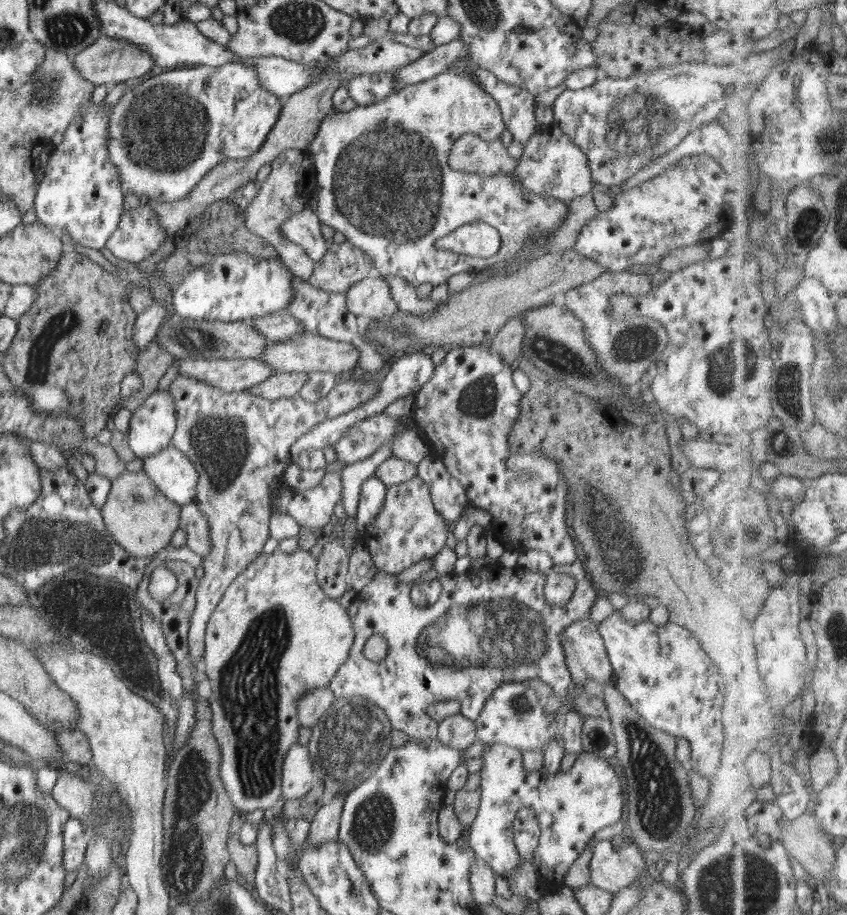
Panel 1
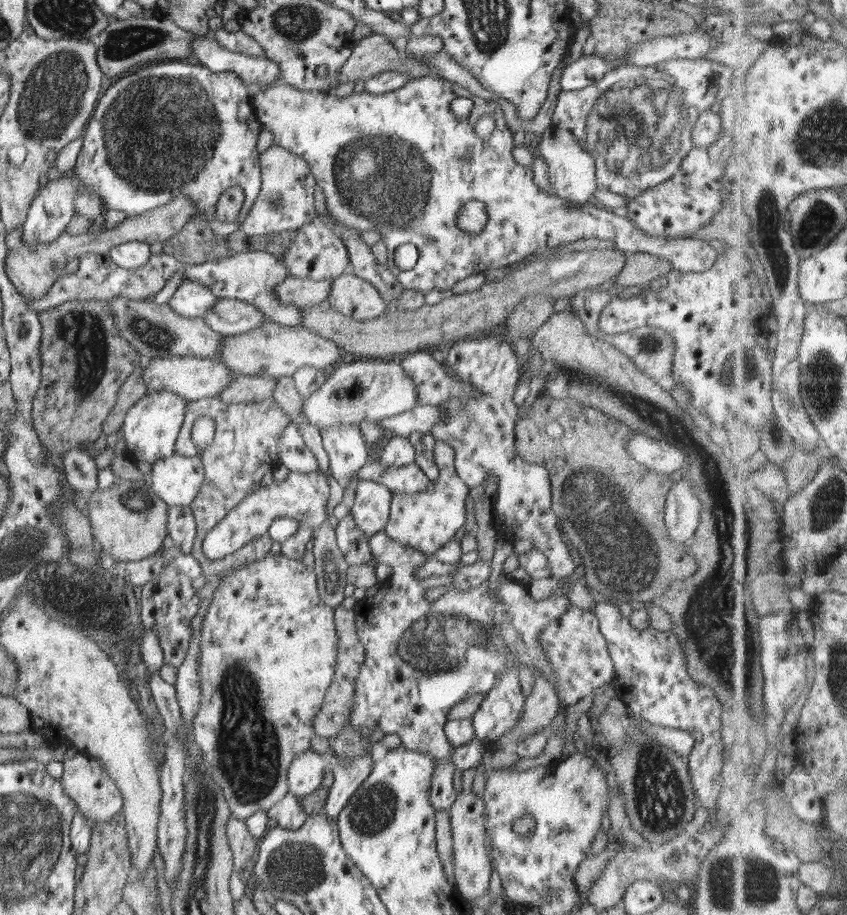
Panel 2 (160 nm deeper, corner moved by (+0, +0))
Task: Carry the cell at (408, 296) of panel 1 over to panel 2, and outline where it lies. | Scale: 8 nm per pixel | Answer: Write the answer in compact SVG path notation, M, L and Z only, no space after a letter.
M328 210L318 216L318 221L339 232L349 254L350 270L373 284L386 304L407 291L405 286L396 280L395 273L387 265L377 261L370 247L362 241L360 231L337 223Z

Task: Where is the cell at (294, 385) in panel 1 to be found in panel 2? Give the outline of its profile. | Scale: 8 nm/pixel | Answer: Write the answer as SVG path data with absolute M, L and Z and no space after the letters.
M237 374L218 395L223 402L260 402L273 396L274 382L268 375Z

